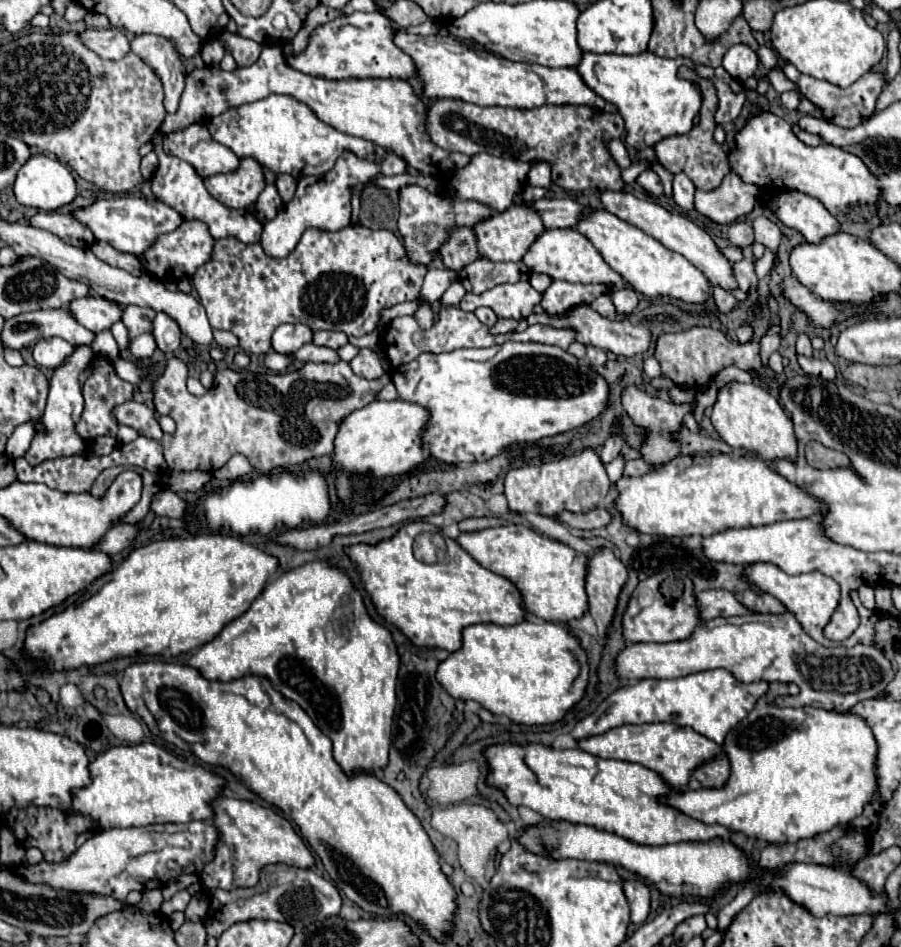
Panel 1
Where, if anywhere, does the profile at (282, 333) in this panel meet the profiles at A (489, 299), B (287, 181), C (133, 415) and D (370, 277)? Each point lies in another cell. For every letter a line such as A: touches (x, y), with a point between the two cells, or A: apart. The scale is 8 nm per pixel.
A: apart
B: apart
C: apart
D: touches (290, 323)

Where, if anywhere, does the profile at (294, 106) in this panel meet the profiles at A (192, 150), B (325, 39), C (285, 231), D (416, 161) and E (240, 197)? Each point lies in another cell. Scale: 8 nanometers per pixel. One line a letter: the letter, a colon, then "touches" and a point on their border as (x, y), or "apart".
A: touches (220, 142)
B: apart
C: touches (334, 164)
D: touches (304, 104)
E: touches (252, 158)

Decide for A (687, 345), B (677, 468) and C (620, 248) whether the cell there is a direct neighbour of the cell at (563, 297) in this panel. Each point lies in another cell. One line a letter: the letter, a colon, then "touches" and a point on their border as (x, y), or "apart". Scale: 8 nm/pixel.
A: apart
B: apart
C: apart

